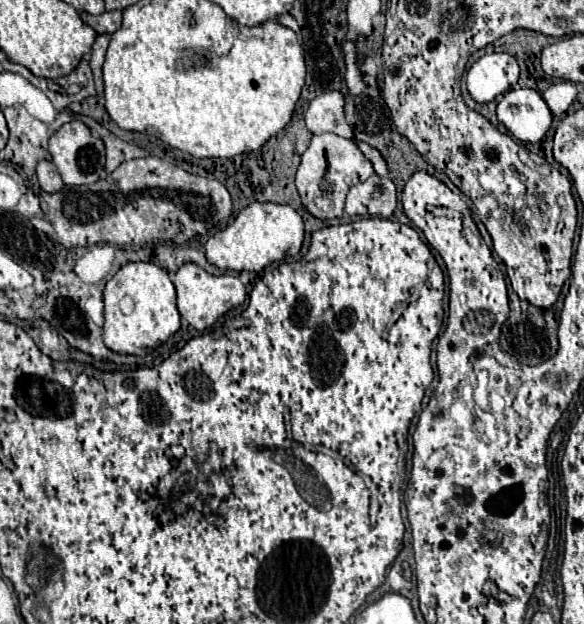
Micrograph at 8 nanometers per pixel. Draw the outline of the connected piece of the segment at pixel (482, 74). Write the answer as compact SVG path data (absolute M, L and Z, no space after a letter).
M486 53L466 73L466 87L476 103L490 103L518 81L518 63L508 53Z

